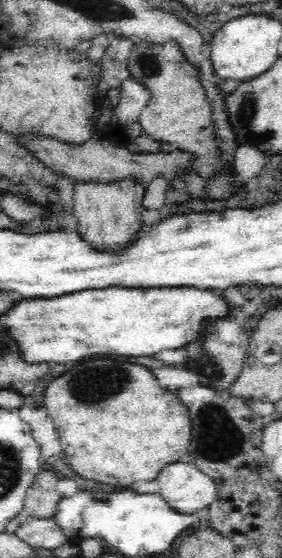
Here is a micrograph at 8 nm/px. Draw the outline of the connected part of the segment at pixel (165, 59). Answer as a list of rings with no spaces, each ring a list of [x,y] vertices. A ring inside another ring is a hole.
[[[135,36],[130,40],[130,79],[142,83],[150,93],[147,107],[144,107],[139,117],[143,130],[150,139],[169,143],[174,149],[191,155],[193,170],[203,180],[211,179],[220,171],[219,145],[211,126],[211,106],[199,82],[199,70],[185,60],[179,44],[173,40],[162,44],[145,42]]]

